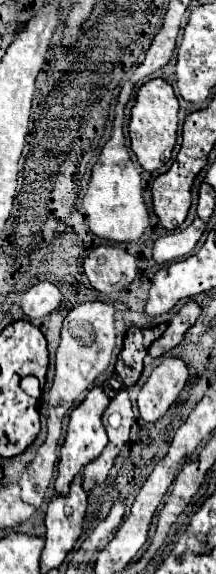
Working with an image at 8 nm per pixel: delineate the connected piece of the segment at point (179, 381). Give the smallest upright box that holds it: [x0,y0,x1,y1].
[137,358,187,422]

